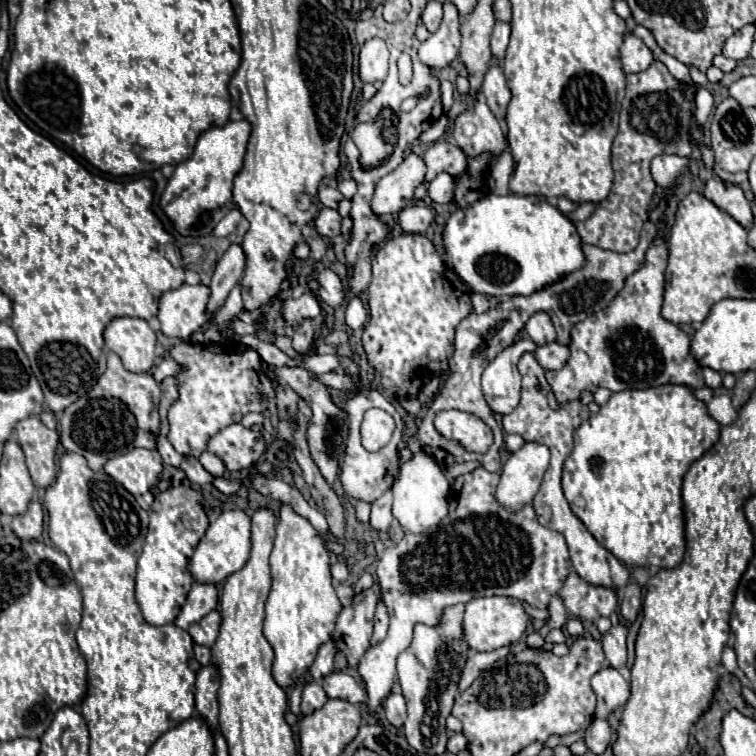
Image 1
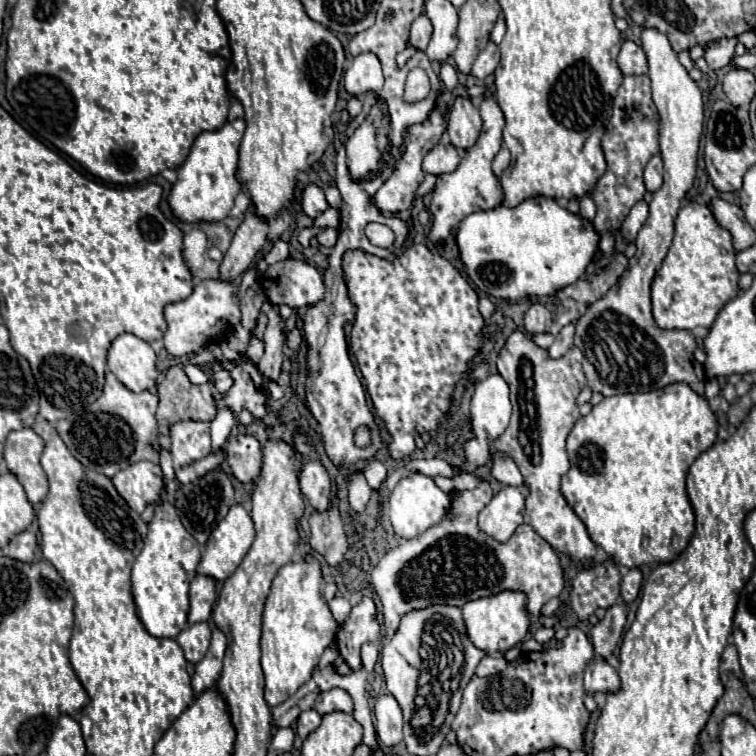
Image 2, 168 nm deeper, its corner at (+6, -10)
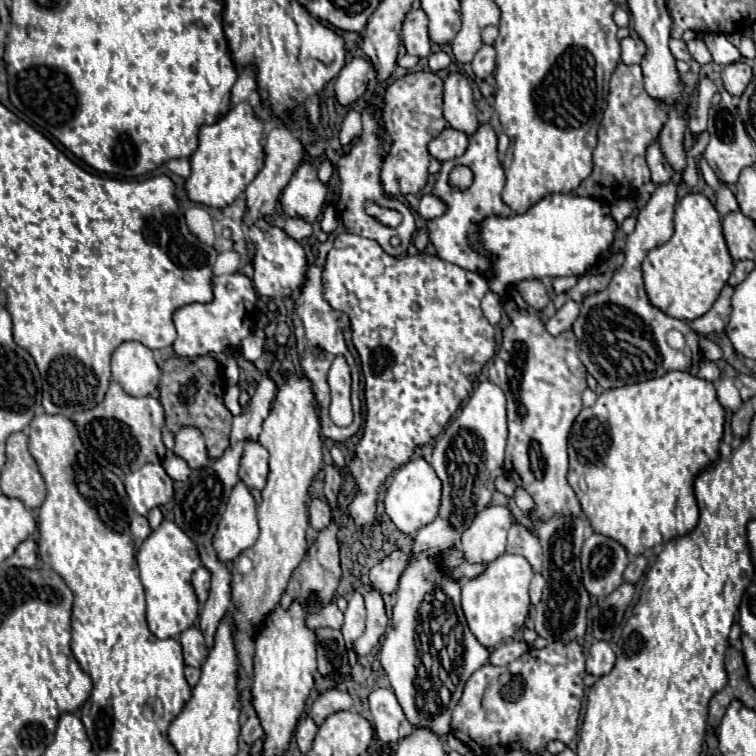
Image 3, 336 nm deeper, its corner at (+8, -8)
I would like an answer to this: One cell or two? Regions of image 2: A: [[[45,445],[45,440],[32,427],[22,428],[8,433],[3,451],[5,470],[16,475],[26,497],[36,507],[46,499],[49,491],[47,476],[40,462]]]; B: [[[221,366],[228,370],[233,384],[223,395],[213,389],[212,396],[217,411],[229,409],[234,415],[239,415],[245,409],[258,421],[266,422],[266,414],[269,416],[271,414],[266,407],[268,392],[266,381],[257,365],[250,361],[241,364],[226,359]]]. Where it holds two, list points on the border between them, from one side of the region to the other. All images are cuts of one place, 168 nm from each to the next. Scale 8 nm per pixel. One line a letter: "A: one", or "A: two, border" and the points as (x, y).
A: one
B: one

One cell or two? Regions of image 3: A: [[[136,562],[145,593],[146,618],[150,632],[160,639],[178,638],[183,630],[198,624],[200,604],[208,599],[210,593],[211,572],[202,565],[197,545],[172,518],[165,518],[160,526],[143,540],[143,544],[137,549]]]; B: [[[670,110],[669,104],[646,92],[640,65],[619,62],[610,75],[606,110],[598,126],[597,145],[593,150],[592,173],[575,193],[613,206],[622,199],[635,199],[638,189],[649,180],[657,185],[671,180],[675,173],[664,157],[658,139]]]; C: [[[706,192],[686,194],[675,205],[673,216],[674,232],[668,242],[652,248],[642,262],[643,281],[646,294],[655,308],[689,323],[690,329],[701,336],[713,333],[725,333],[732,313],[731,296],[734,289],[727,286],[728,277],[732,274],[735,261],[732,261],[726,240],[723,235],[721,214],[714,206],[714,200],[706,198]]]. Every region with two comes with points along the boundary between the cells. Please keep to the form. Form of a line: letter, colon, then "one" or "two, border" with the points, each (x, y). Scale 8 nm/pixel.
A: two, border (201, 565), (193, 572), (190, 579), (195, 595), (200, 603)
B: two, border (657, 139), (646, 148), (644, 154), (651, 179)
C: two, border (726, 285), (719, 291), (713, 304), (702, 315), (688, 322)

